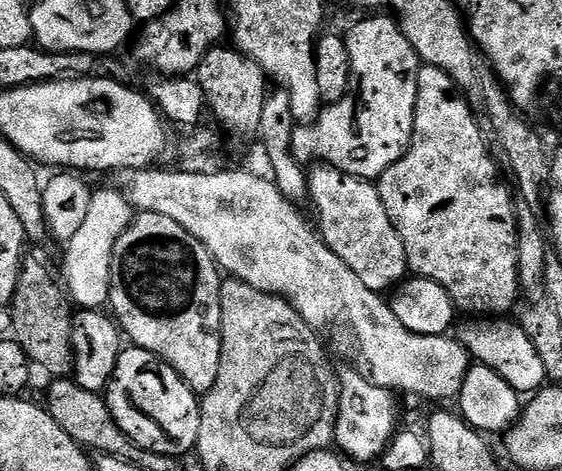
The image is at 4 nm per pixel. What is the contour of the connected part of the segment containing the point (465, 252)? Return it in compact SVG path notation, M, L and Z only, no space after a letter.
M420 65L417 76L417 108L415 109L415 119L413 120L413 136L409 148L393 165L377 179L381 204L385 204L385 212L389 212L389 220L399 229L401 240L405 244L405 256L407 257L407 268L412 275L420 278L428 278L436 281L437 284L445 288L449 294L456 311L469 314L467 316L503 316L506 310L516 309L515 301L521 298L521 287L519 284L519 229L515 227L515 204L513 194L507 191L507 186L499 182L499 170L495 167L495 158L491 155L491 150L487 147L487 142L483 139L483 130L479 127L479 122L475 119L475 114L471 111L471 106L467 102L455 81L441 68Z

